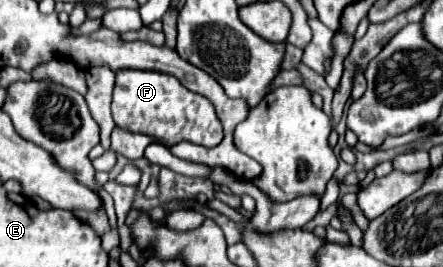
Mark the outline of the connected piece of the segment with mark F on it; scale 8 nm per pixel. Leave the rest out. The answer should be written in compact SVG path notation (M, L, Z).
M120 69L116 73L112 117L118 127L130 133L150 135L166 147L182 141L202 147L216 147L224 137L214 105L206 97L188 91L176 77L158 71Z

